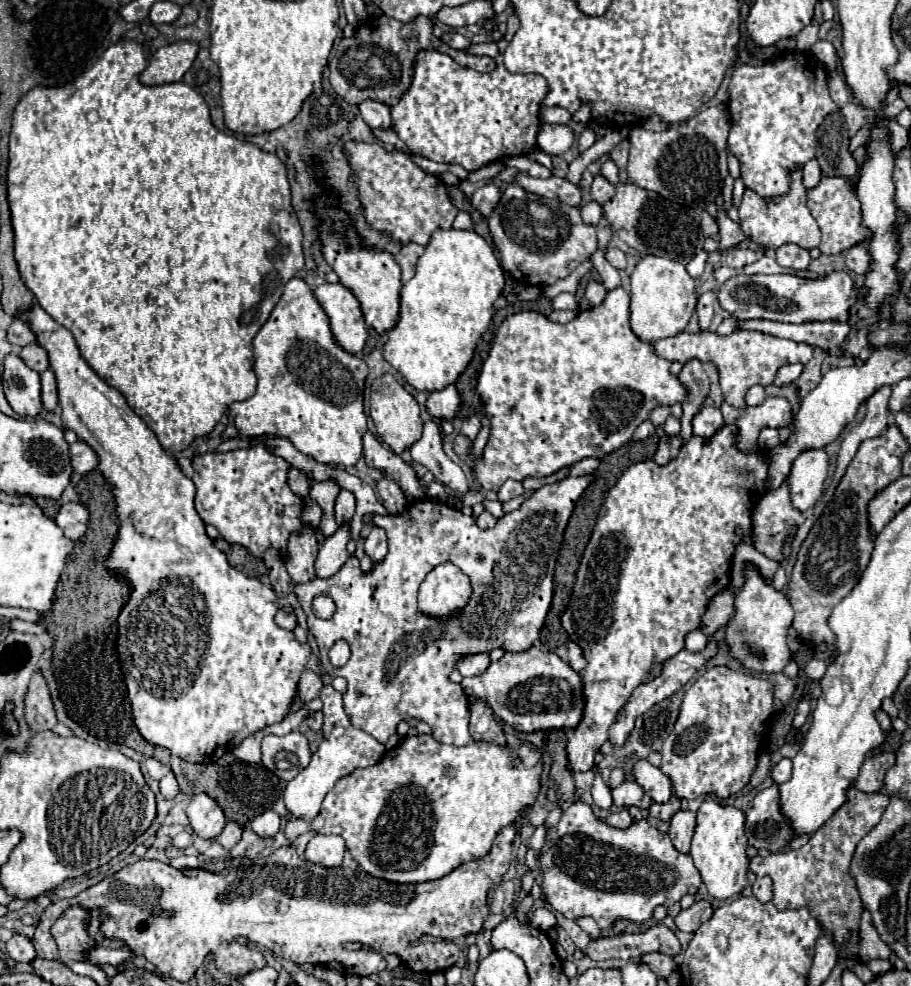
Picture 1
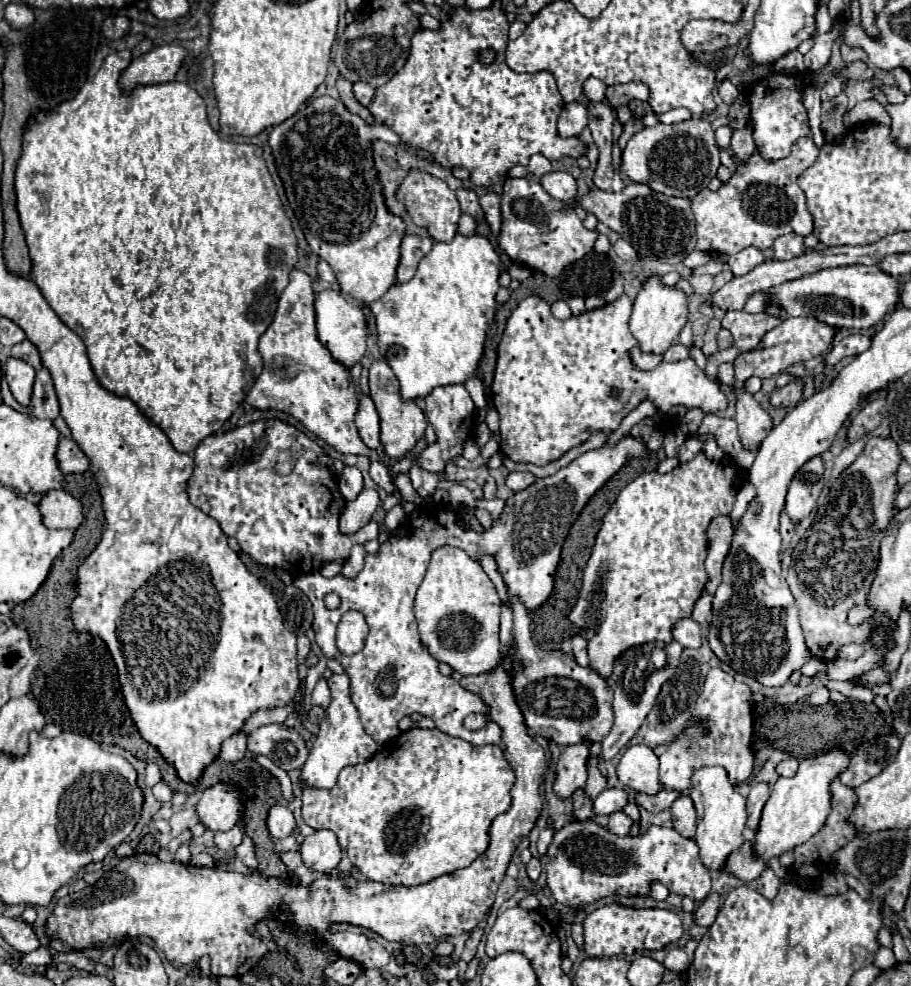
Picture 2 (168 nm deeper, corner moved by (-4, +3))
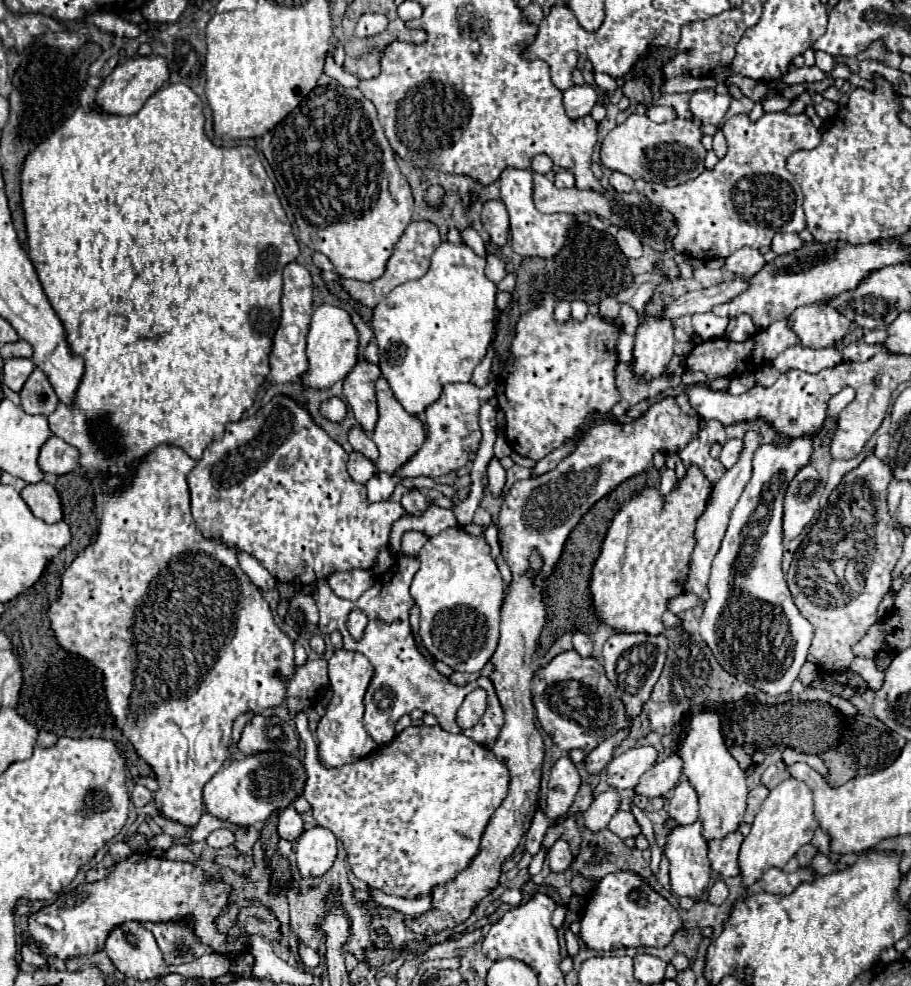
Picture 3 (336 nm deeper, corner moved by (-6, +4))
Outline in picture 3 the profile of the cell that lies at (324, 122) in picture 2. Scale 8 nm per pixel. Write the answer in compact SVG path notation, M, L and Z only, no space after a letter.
M324 74L318 86L276 128L262 136L262 152L288 198L300 240L308 248L326 254L342 278L370 282L382 276L386 260L390 260L396 242L412 222L414 200L406 178L398 170L374 104L358 88L344 88Z

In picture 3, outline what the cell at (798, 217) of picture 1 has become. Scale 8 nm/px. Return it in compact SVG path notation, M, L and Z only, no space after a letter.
M770 112L764 114L758 122L750 122L746 114L732 116L724 126L722 132L728 142L728 154L714 166L714 170L704 170L696 180L668 188L662 184L648 182L644 188L646 198L658 206L666 208L668 212L674 214L678 222L678 236L674 238L674 248L676 252L688 254L690 258L698 260L712 260L712 258L728 258L734 250L742 246L752 246L752 248L762 248L770 246L774 234L778 232L802 232L806 228L806 218L802 212L802 190L794 176L786 168L786 160L798 152L798 150L814 150L822 134L820 130L812 124L812 120L806 114L798 116L788 116L784 112Z

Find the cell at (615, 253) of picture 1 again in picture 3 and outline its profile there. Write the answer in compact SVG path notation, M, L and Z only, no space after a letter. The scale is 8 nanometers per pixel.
M620 228L616 234L616 242L626 258L640 258L642 256L642 244L636 234L632 234L626 228Z

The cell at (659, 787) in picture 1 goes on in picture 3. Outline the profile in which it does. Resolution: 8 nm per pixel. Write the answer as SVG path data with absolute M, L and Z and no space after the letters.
M634 746L608 764L608 784L622 788L636 788L638 780L644 772L648 772L656 764L658 752L652 746Z

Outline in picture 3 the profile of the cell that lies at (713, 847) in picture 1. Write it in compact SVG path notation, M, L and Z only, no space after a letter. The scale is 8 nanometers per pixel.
M700 712L692 718L690 730L680 746L680 758L684 760L684 774L698 794L704 840L722 840L736 832L746 810L746 774L730 756L724 744L724 736L720 732L720 716L716 712Z

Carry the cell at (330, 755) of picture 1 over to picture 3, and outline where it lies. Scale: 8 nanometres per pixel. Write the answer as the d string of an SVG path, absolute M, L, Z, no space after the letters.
M338 650L330 660L328 660L328 676L330 676L330 686L332 686L332 700L326 706L326 714L318 722L316 734L318 734L318 756L322 766L326 768L338 768L344 764L358 762L360 758L368 756L378 748L374 740L368 736L362 724L364 716L364 694L368 688L368 682L372 678L372 666L366 656L360 652L348 652L348 650Z

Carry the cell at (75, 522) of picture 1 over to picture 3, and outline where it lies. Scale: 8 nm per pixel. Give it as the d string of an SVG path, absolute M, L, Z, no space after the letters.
M48 482L28 484L20 494L36 518L40 518L48 524L60 522L64 518L60 496L52 484L48 484Z

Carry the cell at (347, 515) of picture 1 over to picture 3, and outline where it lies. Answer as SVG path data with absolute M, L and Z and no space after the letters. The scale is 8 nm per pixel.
M352 452L352 454L350 454L348 474L350 474L350 478L352 478L354 482L366 484L366 482L370 480L370 476L374 476L374 472L376 472L376 468L374 468L374 464L372 464L366 456L362 456L360 452Z

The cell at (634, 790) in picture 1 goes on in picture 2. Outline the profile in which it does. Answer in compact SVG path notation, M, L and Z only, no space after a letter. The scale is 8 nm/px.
M622 787L604 789L594 799L594 815L612 815L616 811L622 811L622 807L628 803L628 795Z

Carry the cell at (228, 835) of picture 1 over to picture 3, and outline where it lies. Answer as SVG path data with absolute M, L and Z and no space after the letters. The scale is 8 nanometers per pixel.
M228 828L214 830L214 832L206 838L208 846L212 846L212 848L226 848L226 846L232 846L234 840L236 840L236 836L234 836L234 832L228 830Z

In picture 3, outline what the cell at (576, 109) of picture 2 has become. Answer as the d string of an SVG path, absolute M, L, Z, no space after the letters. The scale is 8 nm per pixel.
M590 84L572 86L570 90L564 92L564 108L566 108L566 114L570 120L588 116L596 102L598 102L598 96Z

